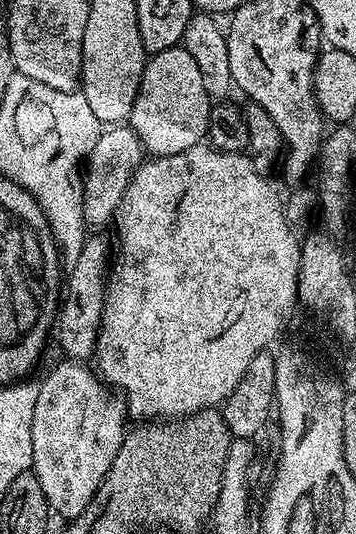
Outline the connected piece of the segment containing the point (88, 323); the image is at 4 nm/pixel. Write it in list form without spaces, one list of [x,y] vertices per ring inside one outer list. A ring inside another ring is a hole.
[[[89,237],[76,263],[71,265],[72,275],[67,275],[62,305],[54,323],[54,338],[60,341],[67,357],[72,360],[88,360],[93,357],[96,337],[100,331],[100,307],[104,304],[106,289],[106,262],[108,246],[100,238]]]

